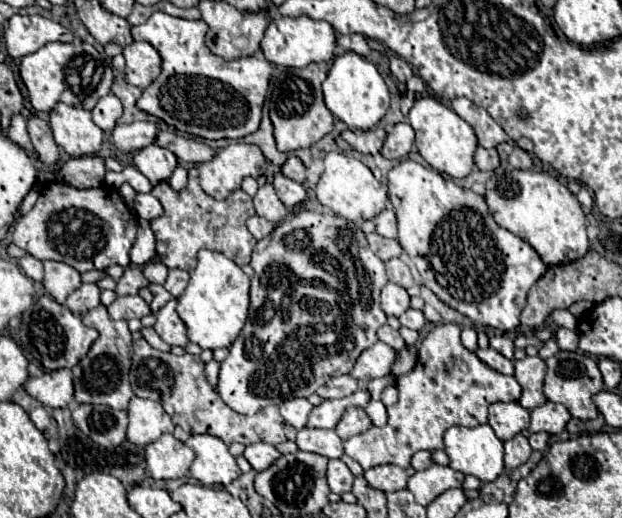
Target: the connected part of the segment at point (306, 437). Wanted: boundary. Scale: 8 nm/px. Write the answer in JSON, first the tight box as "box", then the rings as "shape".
{"box":[296,427,344,459],"shape":[[[304,427],[296,435],[296,445],[302,451],[318,453],[318,455],[324,455],[328,459],[338,459],[344,453],[342,439],[332,429],[310,429],[310,427]]]}

